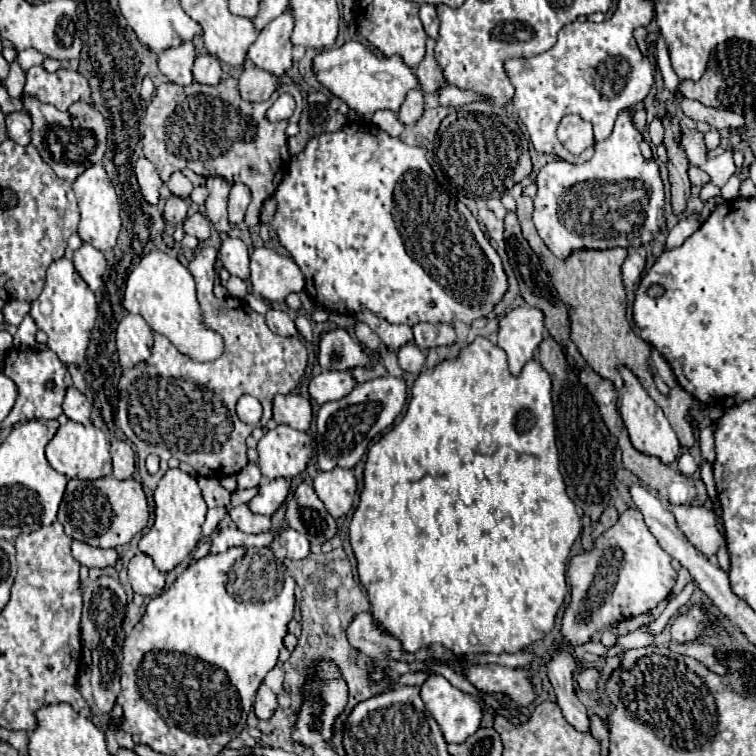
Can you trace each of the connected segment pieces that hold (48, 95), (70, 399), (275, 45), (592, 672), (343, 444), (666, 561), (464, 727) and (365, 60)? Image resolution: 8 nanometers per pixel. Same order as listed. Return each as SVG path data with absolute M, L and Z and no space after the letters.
M33 66L29 70L23 92L53 104L59 110L67 110L77 100L91 102L87 80L79 72L71 72L71 70L57 70L49 74L41 66Z
M69 388L65 402L63 402L63 412L67 414L69 420L79 422L79 424L91 424L89 416L91 416L91 404L89 400L77 390L77 388Z
M287 8L281 16L273 18L257 36L257 40L249 46L249 54L247 58L275 74L281 76L291 68L291 32L295 28L295 18L293 18L293 10Z
M589 668L583 674L579 674L577 678L578 687L581 690L595 690L597 682L599 682L601 670L599 668Z
M383 376L361 382L349 396L337 402L327 402L317 412L317 464L319 470L333 470L335 466L353 468L365 454L369 442L389 428L407 404L407 384L403 378Z
M629 508L619 516L613 528L605 530L595 540L595 548L591 552L571 560L567 578L571 584L571 604L563 616L561 636L567 644L581 646L603 626L653 610L669 596L675 586L677 570L673 566L673 558L647 530L642 514Z
M429 676L421 686L421 698L449 744L463 744L477 732L481 724L479 702L451 686L443 676Z
M355 40L345 42L341 48L331 48L317 54L313 60L313 72L317 80L331 90L331 94L347 102L349 108L361 112L365 120L369 120L377 110L397 112L407 92L419 86L413 68L409 68L401 56L377 56L369 46Z

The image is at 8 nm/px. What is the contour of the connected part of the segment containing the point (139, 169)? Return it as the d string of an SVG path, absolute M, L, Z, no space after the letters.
M139 158L135 162L135 174L137 174L137 182L141 186L141 194L145 196L145 200L149 204L157 204L163 180L159 178L159 170L155 168L155 164L151 164L147 158Z

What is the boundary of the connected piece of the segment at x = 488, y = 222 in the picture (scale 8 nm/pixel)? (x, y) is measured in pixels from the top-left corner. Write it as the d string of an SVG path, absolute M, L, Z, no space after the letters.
M479 204L479 218L481 218L481 222L485 224L489 236L491 236L495 242L501 242L501 240L503 240L503 232L505 232L503 220L499 220L485 204Z

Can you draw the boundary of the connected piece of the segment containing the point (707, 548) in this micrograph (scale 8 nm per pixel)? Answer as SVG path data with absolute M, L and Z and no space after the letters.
M669 506L677 518L679 528L689 538L689 542L707 558L715 556L719 546L725 542L717 528L715 512L707 506Z

